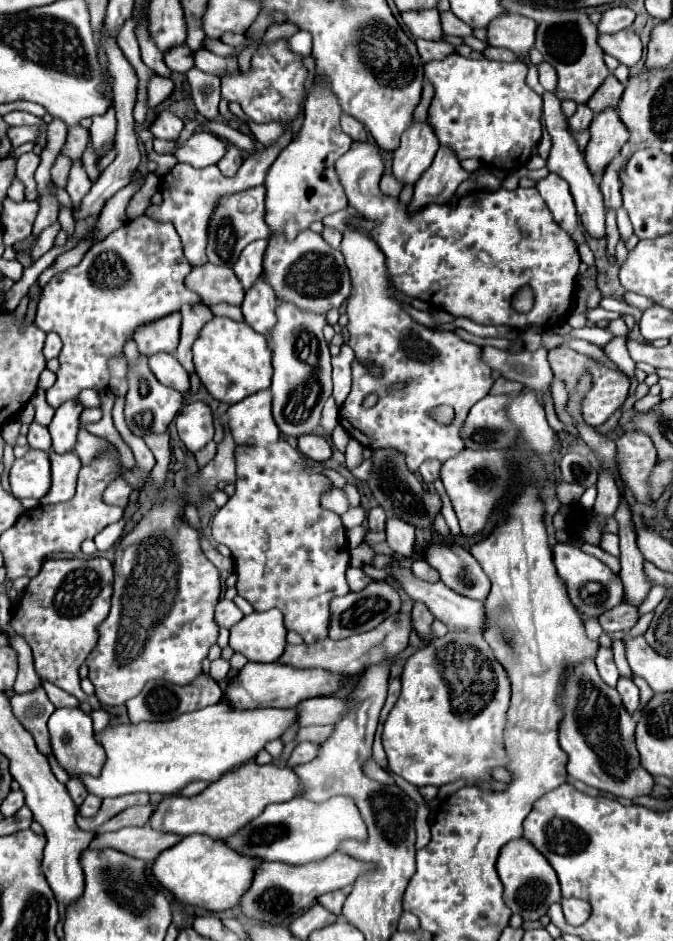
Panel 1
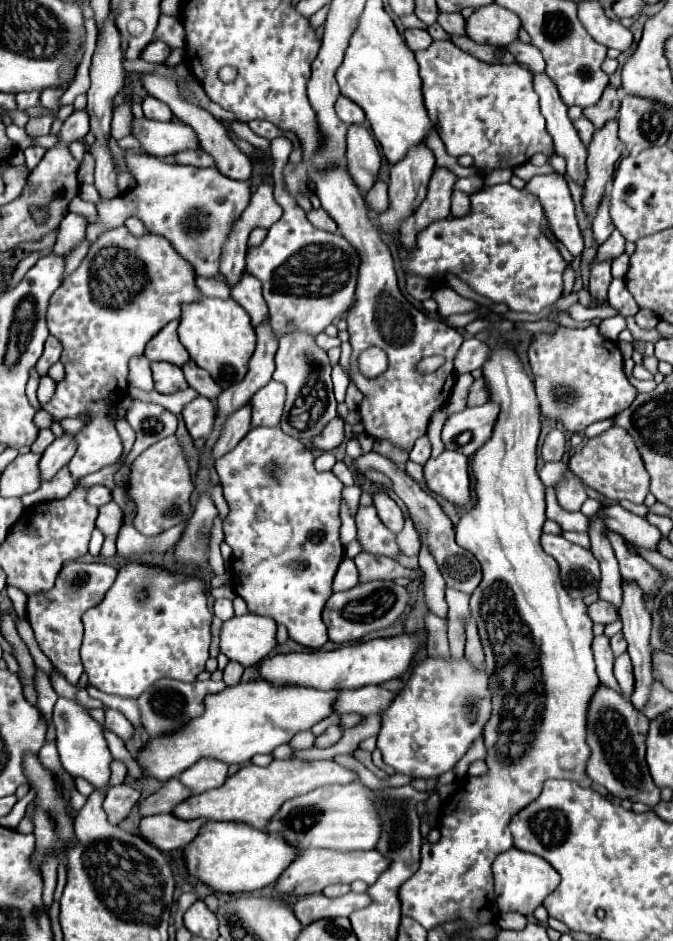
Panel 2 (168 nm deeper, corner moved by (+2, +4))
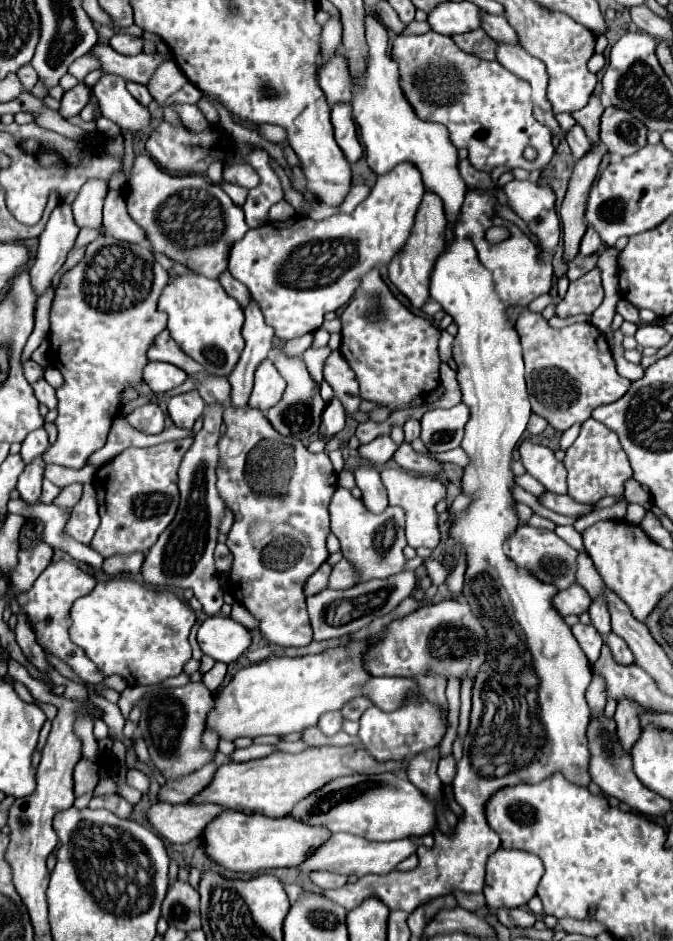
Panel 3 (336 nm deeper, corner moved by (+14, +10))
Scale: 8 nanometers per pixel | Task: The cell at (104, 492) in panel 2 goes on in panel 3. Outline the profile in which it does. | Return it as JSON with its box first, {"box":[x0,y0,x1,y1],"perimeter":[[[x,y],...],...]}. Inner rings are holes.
{"box":[54,484,82,508],"perimeter":[[[70,484],[66,488],[62,488],[62,492],[58,494],[58,498],[54,500],[56,506],[62,506],[62,508],[74,508],[74,504],[78,504],[82,496],[82,484]]]}

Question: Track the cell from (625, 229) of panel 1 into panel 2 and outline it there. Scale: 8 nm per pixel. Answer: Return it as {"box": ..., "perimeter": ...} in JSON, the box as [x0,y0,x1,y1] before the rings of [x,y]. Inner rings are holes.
{"box":[592,230,626,264],"perimeter":[[[614,230],[612,236],[598,248],[598,254],[596,254],[596,258],[594,258],[592,264],[602,262],[602,260],[606,260],[606,258],[610,258],[610,260],[618,258],[618,256],[624,252],[624,242],[626,242],[624,236],[622,236],[618,230]]]}

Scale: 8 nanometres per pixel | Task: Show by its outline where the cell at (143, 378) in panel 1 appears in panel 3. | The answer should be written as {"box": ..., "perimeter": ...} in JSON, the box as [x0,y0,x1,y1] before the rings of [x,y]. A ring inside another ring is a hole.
{"box":[128,404,164,434],"perimeter":[[[144,404],[128,414],[128,424],[144,434],[160,434],[164,430],[164,412],[158,404]]]}

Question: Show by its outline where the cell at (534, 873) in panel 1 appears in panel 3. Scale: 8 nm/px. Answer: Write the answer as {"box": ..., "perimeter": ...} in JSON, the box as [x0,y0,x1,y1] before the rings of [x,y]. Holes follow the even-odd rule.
{"box":[482,848,544,910],"perimeter":[[[498,848],[486,862],[486,882],[484,882],[484,890],[482,890],[486,904],[494,910],[524,906],[536,894],[536,886],[538,886],[542,874],[544,874],[544,864],[538,856],[524,852],[524,850]]]}

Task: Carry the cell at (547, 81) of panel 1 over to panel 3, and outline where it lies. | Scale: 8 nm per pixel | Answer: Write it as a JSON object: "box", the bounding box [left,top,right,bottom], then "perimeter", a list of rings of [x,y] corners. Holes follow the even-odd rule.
{"box":[482,14,518,44],"perimeter":[[[484,14],[482,18],[482,28],[486,34],[500,42],[500,44],[518,44],[518,36],[514,28],[504,20],[504,16],[494,16],[494,14]]]}

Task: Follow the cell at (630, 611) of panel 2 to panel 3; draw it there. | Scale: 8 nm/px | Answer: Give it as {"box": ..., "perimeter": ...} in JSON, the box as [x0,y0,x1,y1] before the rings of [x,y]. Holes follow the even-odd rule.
{"box":[614,700,642,750],"perimeter":[[[620,700],[614,720],[618,722],[618,738],[626,750],[634,746],[634,742],[640,736],[640,716],[642,716],[642,706],[634,704],[632,700]]]}

